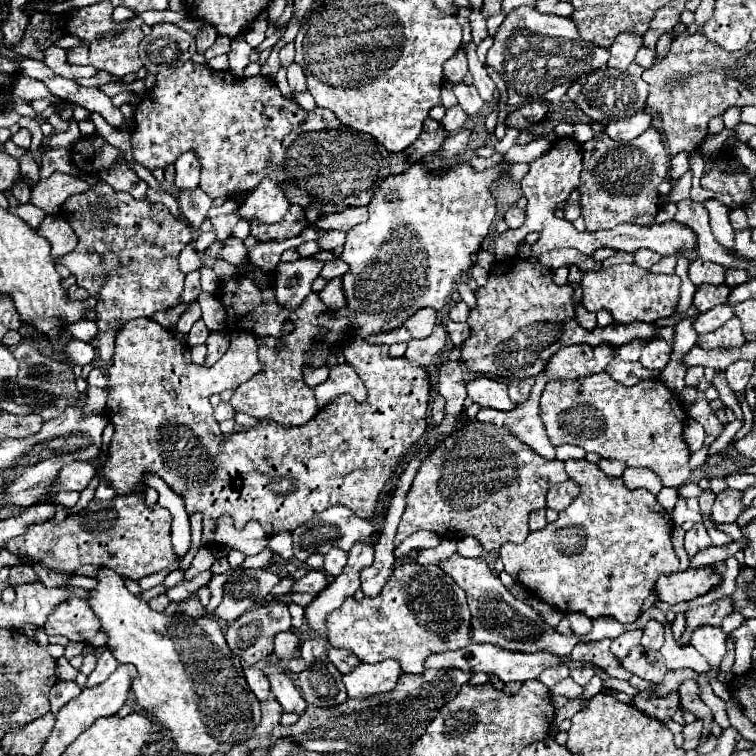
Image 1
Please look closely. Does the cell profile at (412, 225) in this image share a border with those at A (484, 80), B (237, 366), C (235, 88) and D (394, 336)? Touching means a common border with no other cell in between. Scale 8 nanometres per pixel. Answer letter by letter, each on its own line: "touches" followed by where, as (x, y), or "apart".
A: apart
B: touches (359, 338)
C: touches (387, 177)
D: touches (385, 332)

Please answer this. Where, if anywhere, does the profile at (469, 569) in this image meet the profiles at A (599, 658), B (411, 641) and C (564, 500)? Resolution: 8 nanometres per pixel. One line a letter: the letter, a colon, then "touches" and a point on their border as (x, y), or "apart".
A: touches (575, 645)
B: touches (465, 596)
C: apart

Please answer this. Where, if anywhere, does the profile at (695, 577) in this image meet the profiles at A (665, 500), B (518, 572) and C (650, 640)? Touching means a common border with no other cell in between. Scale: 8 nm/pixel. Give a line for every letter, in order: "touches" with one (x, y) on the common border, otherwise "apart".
A: apart
B: touches (662, 575)
C: apart

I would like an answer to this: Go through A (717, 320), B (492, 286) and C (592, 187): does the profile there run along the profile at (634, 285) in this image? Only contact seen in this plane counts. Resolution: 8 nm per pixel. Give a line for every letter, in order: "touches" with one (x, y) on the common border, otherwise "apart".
A: apart
B: touches (634, 322)
C: apart

